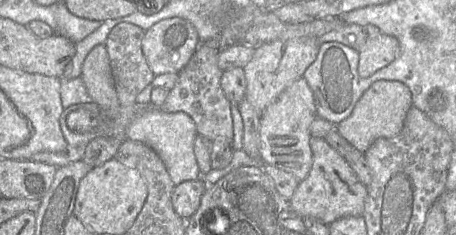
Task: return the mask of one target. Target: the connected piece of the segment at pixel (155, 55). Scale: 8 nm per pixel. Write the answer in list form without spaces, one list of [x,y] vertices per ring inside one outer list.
[[[172,17],[145,31],[142,51],[154,75],[179,74],[200,44],[198,32],[188,20]]]

